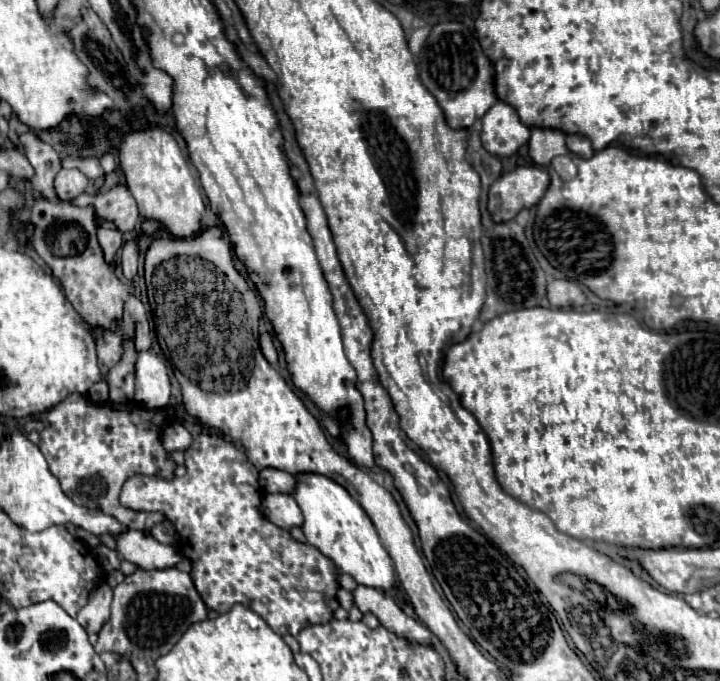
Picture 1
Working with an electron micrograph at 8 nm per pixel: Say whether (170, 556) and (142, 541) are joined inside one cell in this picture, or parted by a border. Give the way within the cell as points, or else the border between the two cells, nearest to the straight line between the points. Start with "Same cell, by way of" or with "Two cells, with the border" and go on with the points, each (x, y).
Same cell, by way of (156, 552)

